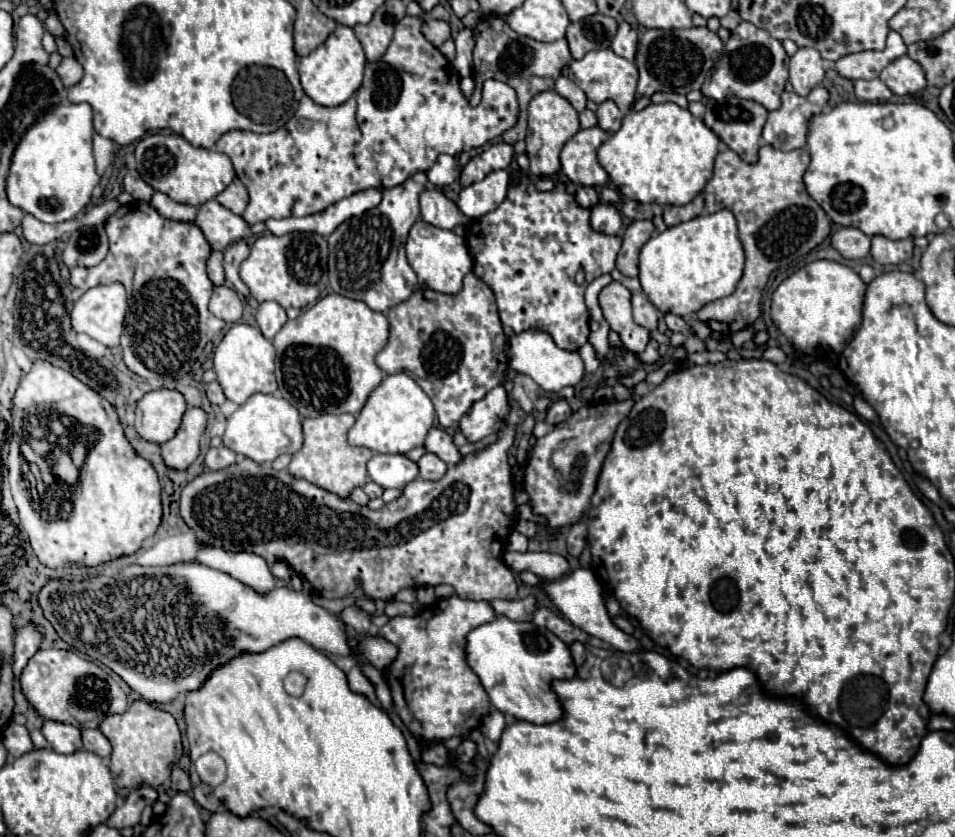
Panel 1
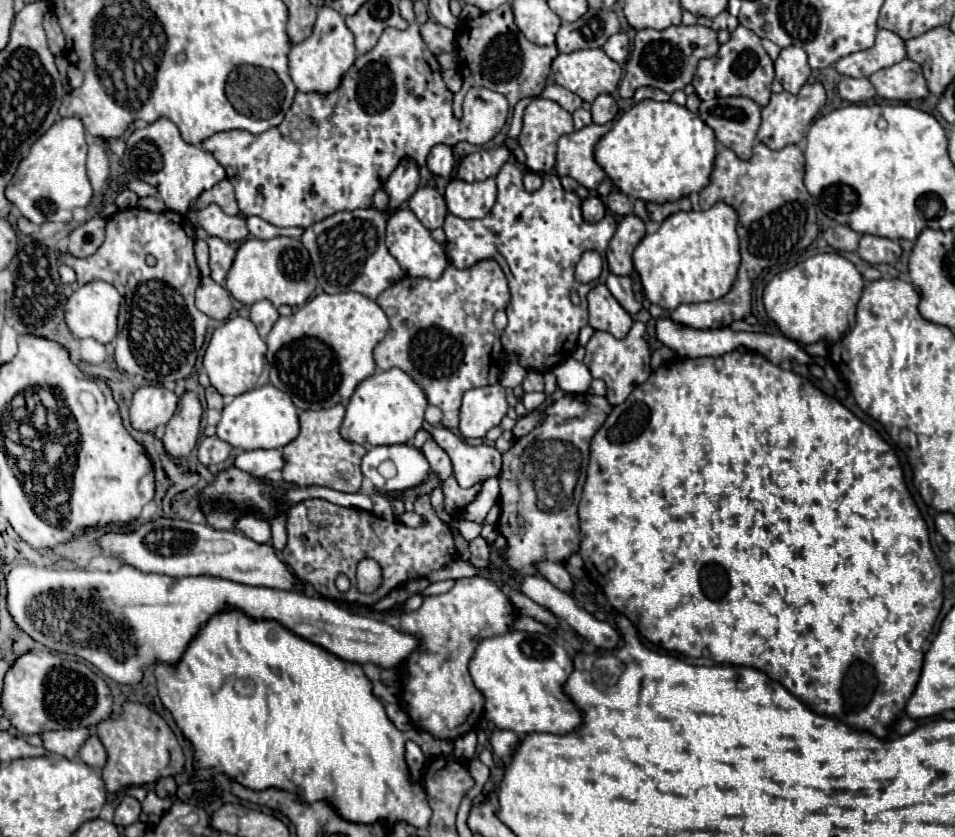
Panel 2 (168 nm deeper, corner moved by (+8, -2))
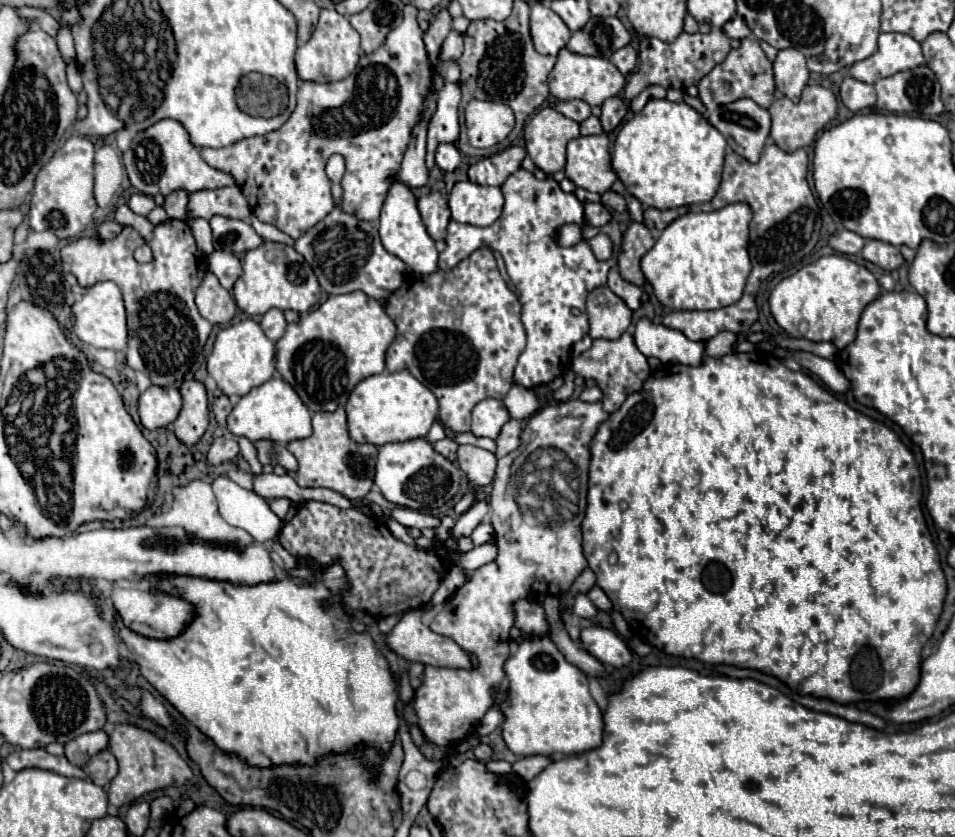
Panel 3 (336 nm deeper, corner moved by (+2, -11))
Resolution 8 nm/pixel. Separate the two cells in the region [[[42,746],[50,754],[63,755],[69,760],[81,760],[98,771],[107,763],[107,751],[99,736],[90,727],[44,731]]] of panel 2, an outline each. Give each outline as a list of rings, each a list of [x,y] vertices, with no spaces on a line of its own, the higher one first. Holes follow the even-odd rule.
[[[80,726],[76,729],[44,731],[42,746],[50,754],[63,755],[69,760],[78,760],[79,749],[94,732],[93,728]]]
[[[95,732],[88,737],[78,752],[78,760],[81,760],[82,763],[86,763],[86,765],[98,771],[101,771],[105,767],[107,758],[107,751]]]

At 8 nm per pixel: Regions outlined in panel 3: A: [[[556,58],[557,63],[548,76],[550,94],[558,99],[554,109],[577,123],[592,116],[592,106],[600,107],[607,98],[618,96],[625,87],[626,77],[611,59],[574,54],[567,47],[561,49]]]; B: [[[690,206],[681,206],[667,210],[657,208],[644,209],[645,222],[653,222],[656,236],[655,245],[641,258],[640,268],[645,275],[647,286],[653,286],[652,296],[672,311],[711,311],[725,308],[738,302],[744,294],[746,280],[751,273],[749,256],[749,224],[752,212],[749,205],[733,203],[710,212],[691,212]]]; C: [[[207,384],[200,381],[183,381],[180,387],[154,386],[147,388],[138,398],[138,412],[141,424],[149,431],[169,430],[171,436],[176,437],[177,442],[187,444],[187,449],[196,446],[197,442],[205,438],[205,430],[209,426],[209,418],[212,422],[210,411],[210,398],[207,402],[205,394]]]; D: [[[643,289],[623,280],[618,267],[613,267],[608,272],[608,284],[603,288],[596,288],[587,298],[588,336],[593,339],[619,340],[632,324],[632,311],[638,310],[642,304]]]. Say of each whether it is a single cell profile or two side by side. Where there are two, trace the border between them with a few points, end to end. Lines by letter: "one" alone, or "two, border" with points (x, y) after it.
A: two, border (558, 100), (582, 99), (591, 106)
B: two, border (690, 211), (673, 219), (658, 232)
C: two, border (179, 388), (181, 406), (170, 428)
D: two, border (605, 285), (619, 297), (632, 310)

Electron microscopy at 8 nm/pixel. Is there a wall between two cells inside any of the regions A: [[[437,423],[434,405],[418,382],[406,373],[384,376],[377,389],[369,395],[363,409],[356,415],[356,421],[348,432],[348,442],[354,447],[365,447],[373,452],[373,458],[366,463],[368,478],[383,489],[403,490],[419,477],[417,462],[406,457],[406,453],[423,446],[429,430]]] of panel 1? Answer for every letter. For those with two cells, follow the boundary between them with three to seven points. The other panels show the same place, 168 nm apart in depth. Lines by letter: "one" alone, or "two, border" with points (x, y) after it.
A: two, border (374, 454), (390, 454), (405, 455)

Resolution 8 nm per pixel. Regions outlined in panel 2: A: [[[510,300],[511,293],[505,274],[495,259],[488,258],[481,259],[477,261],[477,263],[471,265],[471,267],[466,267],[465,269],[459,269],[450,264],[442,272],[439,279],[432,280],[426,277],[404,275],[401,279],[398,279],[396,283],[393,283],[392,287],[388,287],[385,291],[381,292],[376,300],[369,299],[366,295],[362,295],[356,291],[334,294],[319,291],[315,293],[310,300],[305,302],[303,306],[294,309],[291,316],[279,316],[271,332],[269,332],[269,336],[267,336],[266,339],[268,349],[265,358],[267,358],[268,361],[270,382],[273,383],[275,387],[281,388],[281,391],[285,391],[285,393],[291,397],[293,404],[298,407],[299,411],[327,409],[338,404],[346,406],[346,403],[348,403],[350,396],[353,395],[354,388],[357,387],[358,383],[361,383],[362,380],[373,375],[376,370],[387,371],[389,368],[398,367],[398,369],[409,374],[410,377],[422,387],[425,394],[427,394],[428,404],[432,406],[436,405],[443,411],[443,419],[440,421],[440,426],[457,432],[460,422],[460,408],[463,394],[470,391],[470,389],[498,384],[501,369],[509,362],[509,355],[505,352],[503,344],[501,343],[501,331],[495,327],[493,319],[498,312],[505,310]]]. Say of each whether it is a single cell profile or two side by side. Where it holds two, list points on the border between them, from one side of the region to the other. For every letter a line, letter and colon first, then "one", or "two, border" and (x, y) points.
A: two, border (376, 300), (389, 324), (384, 337), (373, 349), (374, 362), (378, 369)

